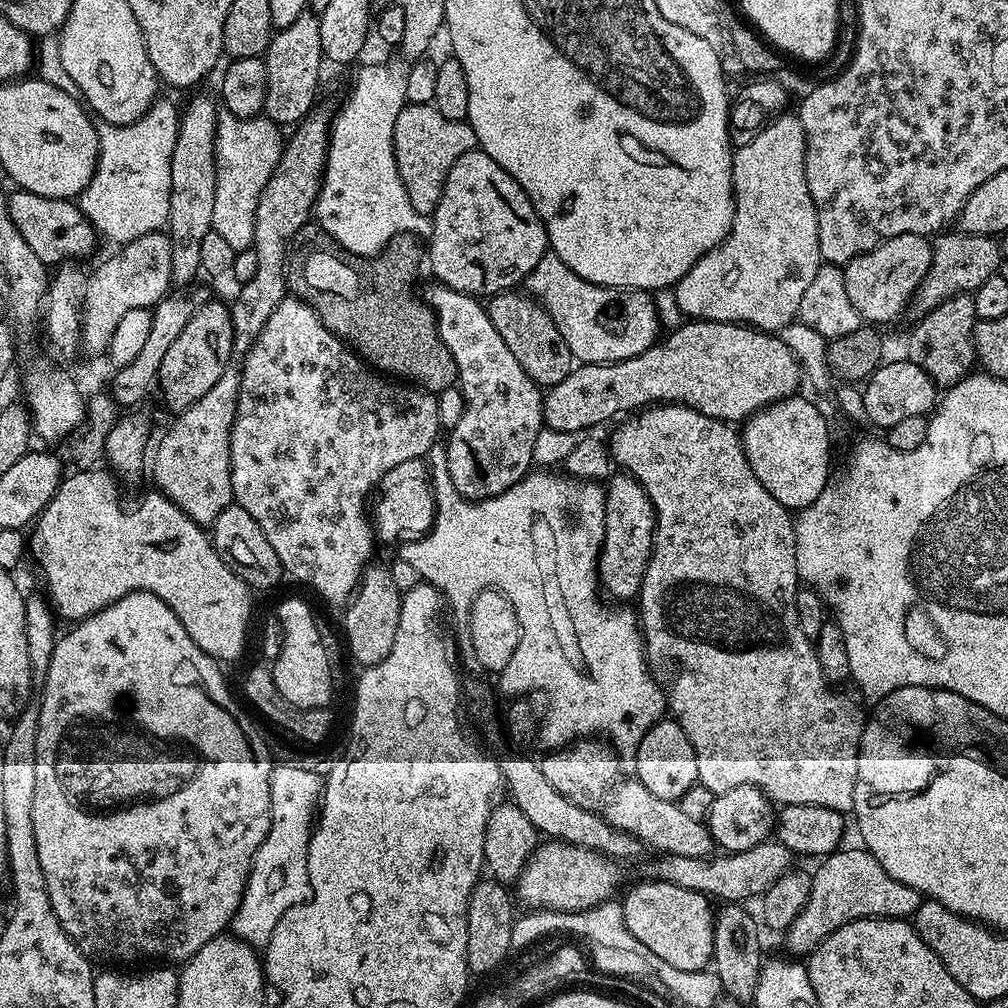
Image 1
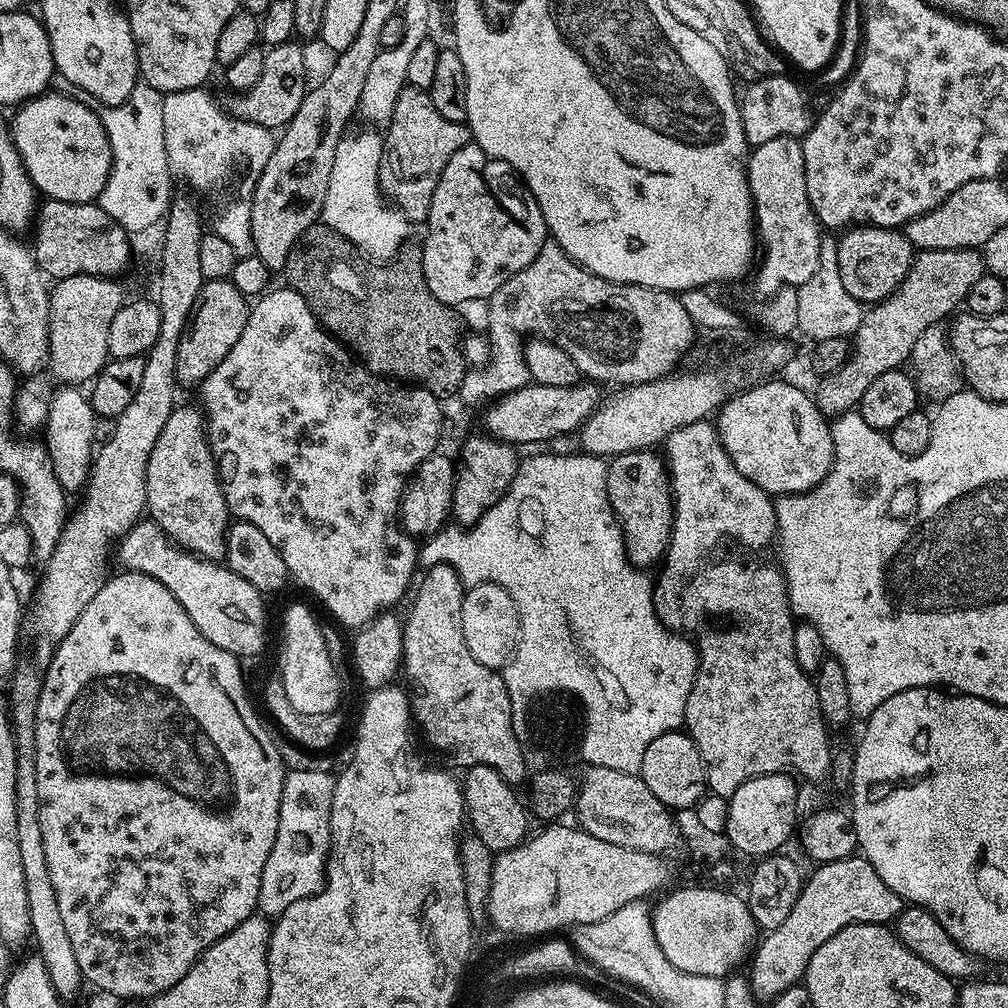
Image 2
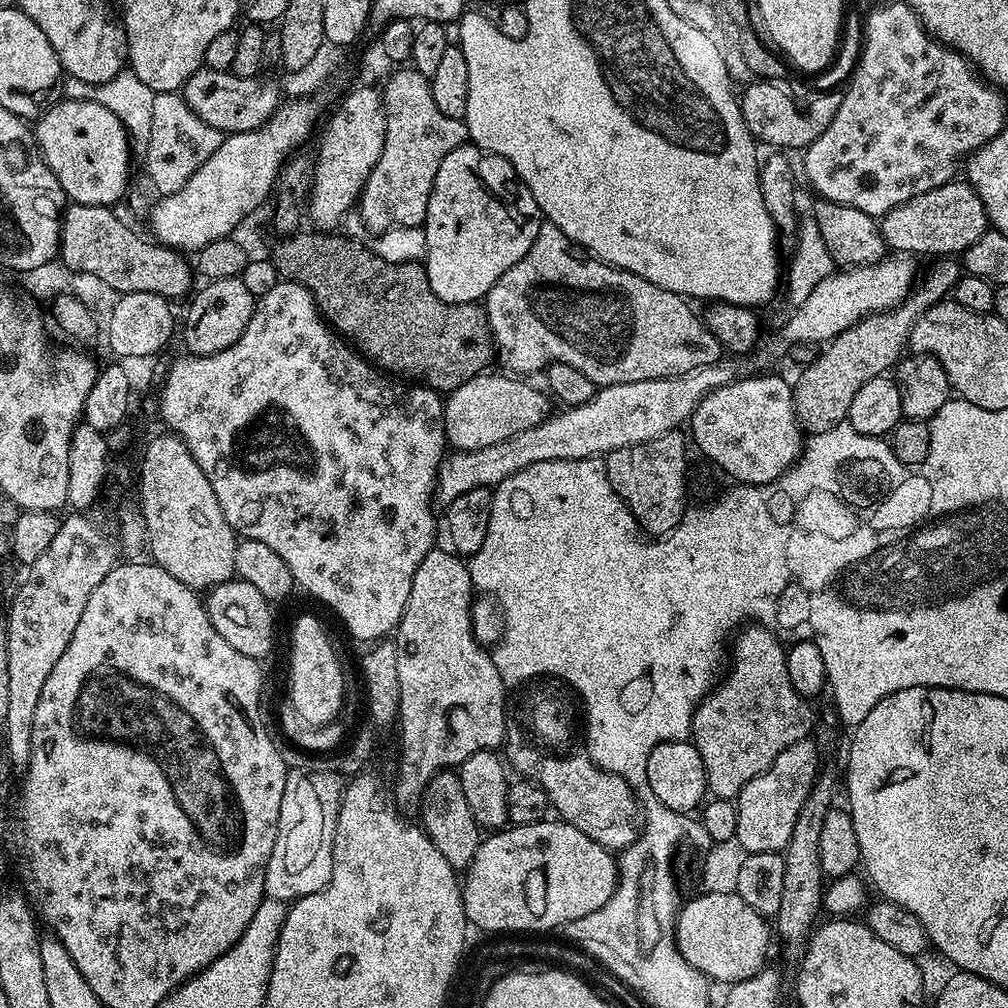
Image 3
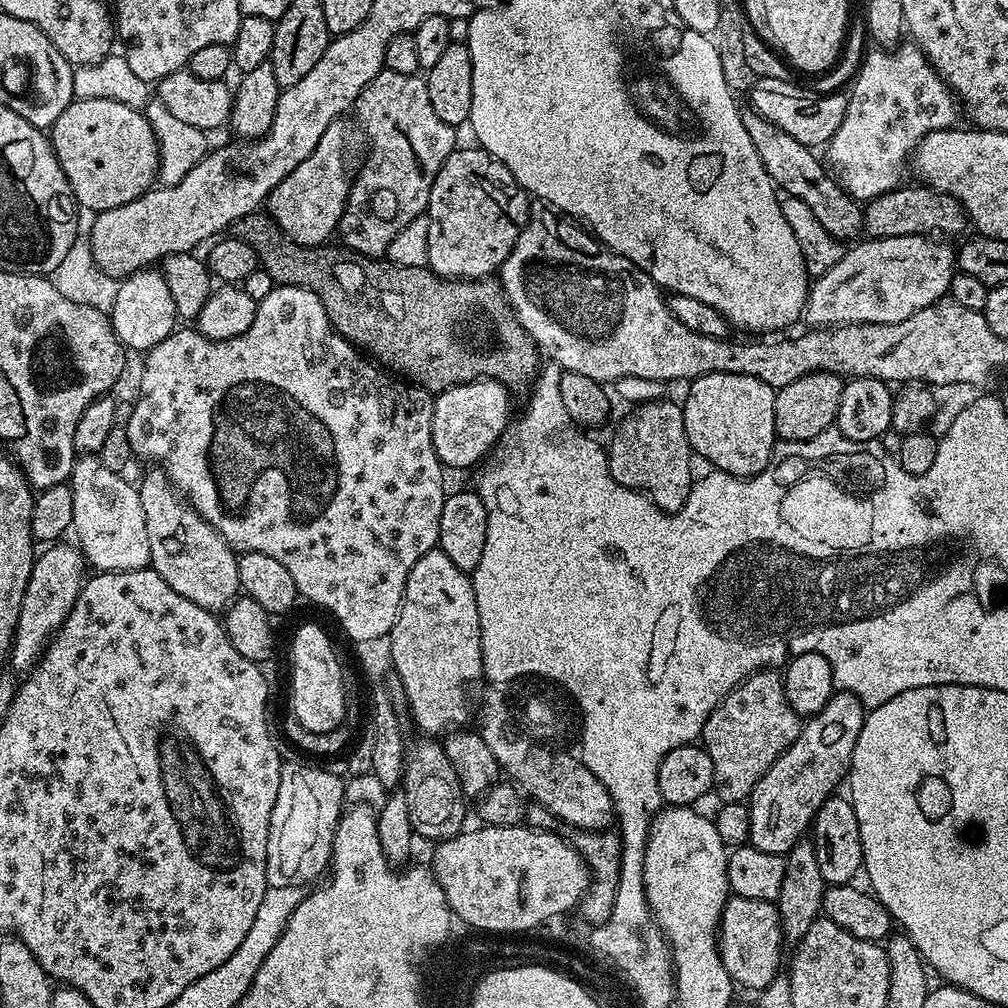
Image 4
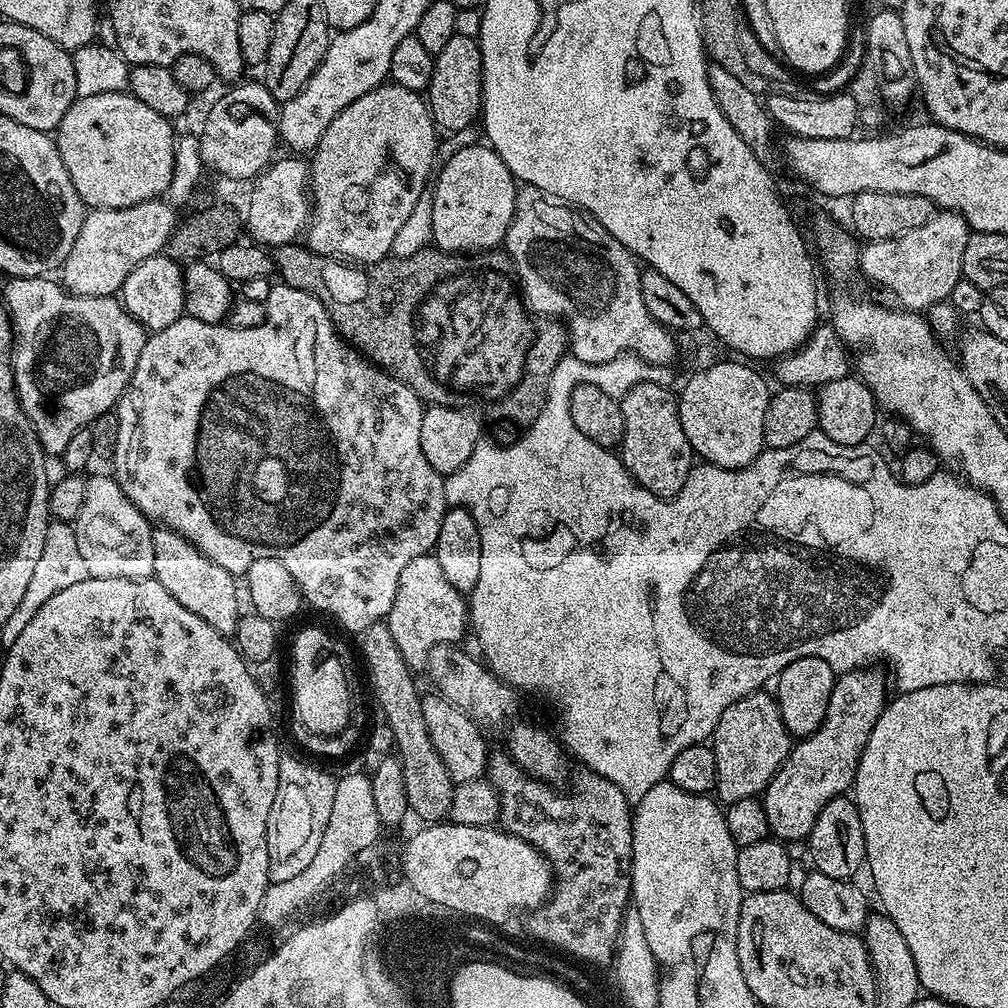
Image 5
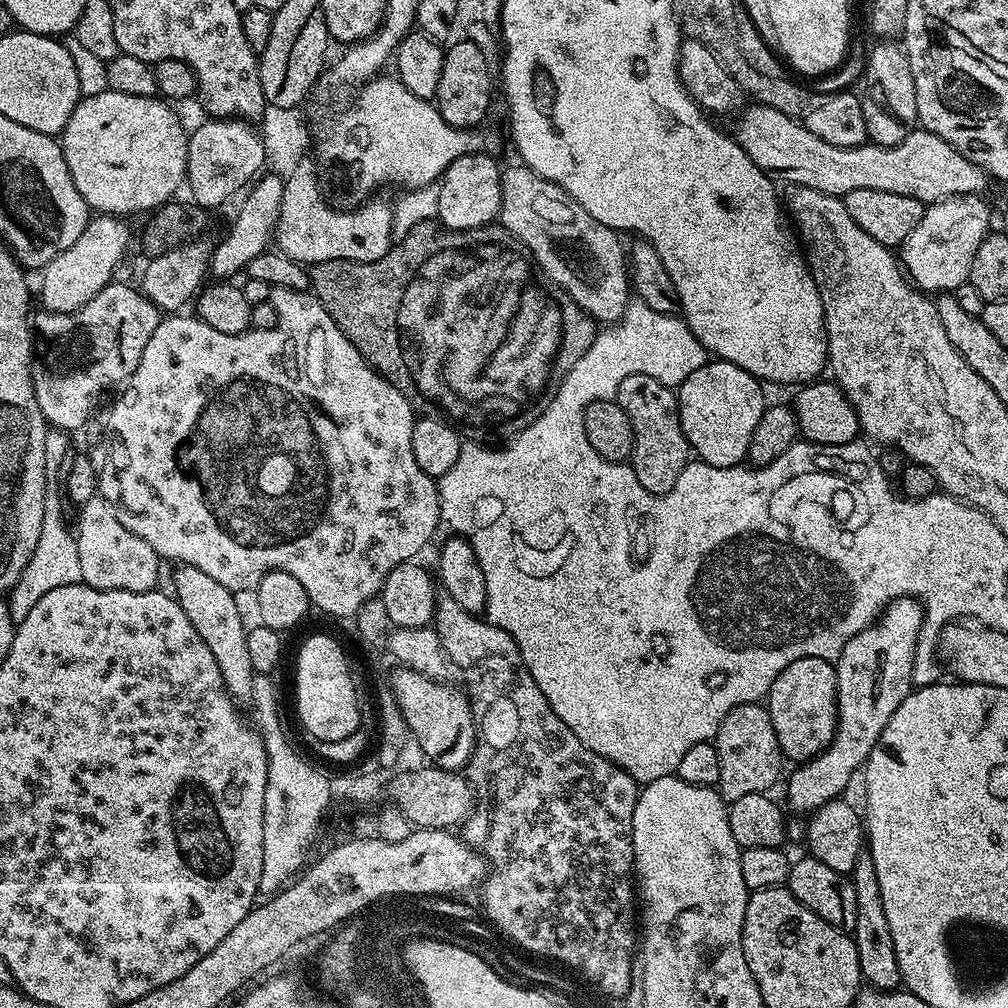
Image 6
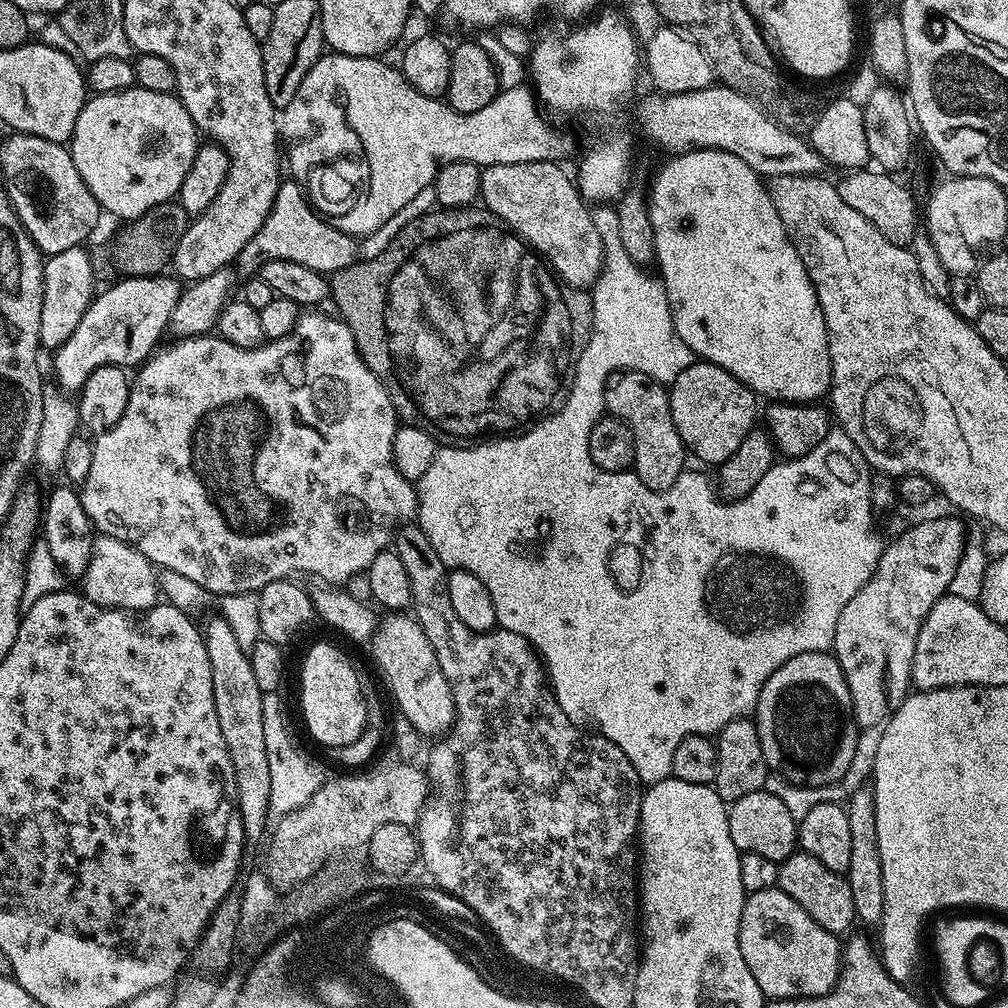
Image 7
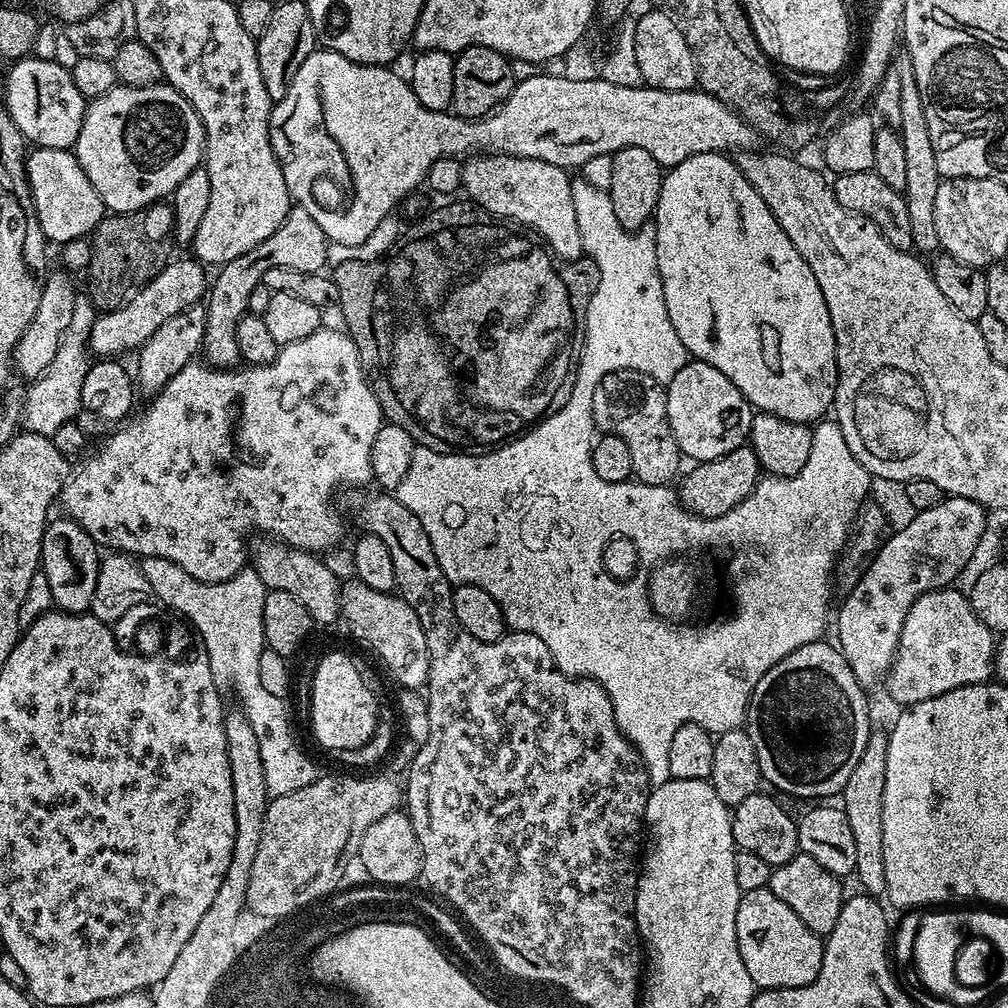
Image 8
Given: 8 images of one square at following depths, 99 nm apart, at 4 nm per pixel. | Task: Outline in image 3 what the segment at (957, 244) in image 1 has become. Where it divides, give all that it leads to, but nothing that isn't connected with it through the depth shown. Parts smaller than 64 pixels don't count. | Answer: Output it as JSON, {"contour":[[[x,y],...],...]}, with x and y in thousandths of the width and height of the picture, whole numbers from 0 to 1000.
{"contour":[[[929,256],[922,262],[925,263],[922,264],[921,271],[918,274],[916,271],[915,277],[895,302],[881,310],[857,313],[847,323],[835,327],[835,331],[831,331],[813,350],[810,358],[796,365],[793,370],[795,373],[788,377],[786,394],[790,414],[799,430],[818,429],[838,420],[843,399],[847,399],[847,391],[851,391],[851,387],[855,387],[855,383],[859,383],[863,375],[871,375],[888,366],[901,345],[901,332],[907,319],[911,319],[911,315],[923,304],[943,291],[954,273],[953,263],[944,256]]]}

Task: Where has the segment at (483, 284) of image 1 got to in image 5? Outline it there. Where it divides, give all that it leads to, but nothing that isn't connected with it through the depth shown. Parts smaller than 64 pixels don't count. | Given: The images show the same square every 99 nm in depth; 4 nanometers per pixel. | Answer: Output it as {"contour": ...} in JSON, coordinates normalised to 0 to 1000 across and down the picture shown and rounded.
{"contour":[[[477,141],[454,148],[438,167],[439,163],[436,168],[437,176],[435,171],[427,190],[431,204],[429,242],[438,250],[449,252],[471,252],[495,247],[510,216],[514,186],[514,180],[502,161],[498,161],[487,145]]]}

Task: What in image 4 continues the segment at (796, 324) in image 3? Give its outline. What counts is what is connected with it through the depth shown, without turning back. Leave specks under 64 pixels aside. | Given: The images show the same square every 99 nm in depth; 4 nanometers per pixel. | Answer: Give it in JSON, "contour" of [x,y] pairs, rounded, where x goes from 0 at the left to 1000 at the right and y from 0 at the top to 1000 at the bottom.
{"contour":[[[892,234],[874,238],[857,236],[846,241],[821,271],[805,279],[796,311],[797,320],[802,320],[799,322],[806,325],[835,321],[886,321],[895,319],[895,315],[903,315],[903,312],[911,312],[915,304],[923,304],[928,298],[938,297],[940,293],[942,276],[949,269],[948,250],[940,242],[943,241],[921,234]]]}

